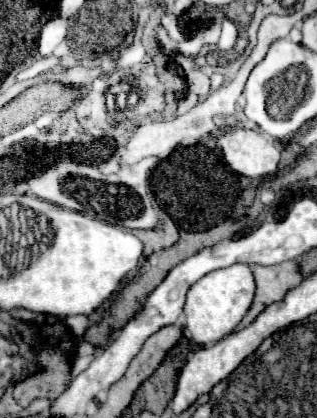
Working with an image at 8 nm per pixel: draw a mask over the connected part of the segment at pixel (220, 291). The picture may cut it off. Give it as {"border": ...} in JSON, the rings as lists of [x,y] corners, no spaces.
{"border":[[[233,264],[209,272],[205,278],[195,282],[187,292],[187,302],[183,310],[183,324],[187,338],[199,346],[211,346],[217,340],[231,334],[251,308],[253,294],[255,294],[255,280],[247,264]]]}

